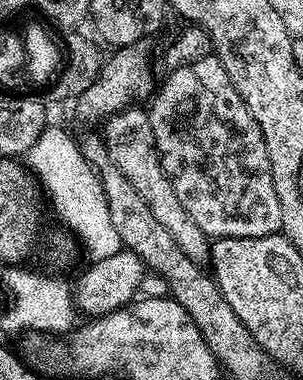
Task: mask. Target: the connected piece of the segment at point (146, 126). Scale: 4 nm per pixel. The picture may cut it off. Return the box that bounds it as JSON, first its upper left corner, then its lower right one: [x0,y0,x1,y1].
[102,105,211,264]

